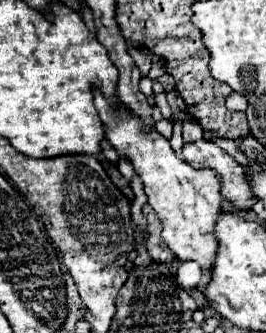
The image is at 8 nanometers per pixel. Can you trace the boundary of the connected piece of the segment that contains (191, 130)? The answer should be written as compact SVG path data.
M186 115L184 127L182 127L182 135L184 135L184 141L198 141L198 139L204 137L204 131L190 115Z

